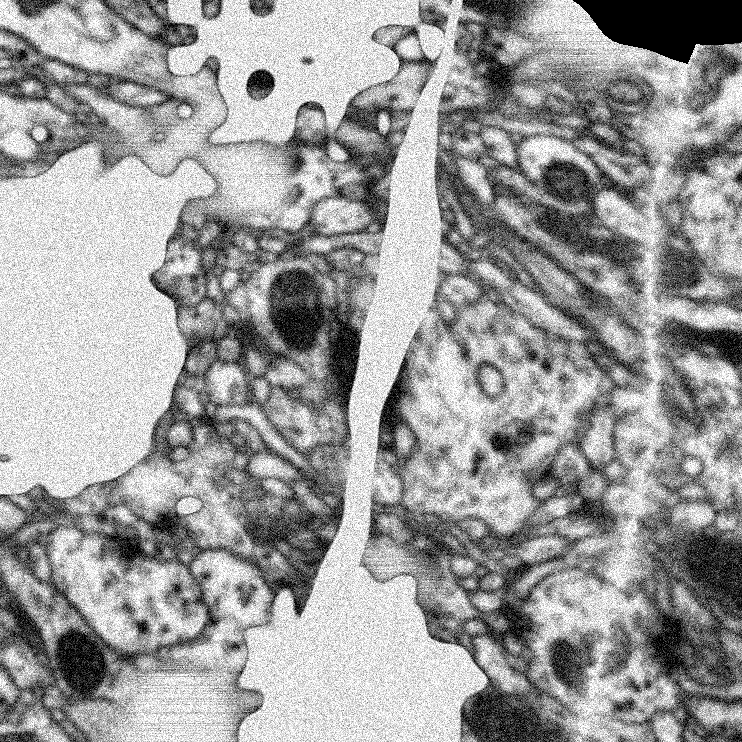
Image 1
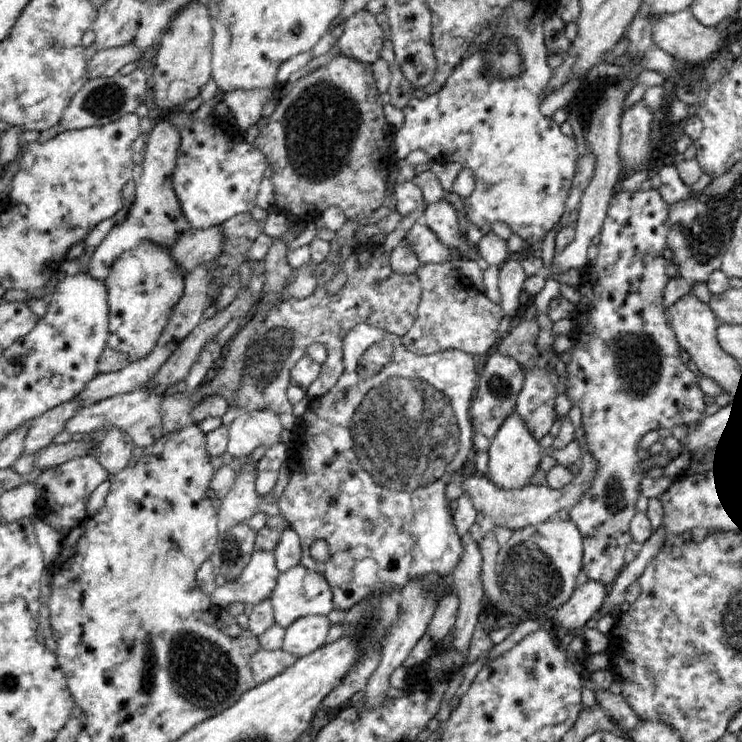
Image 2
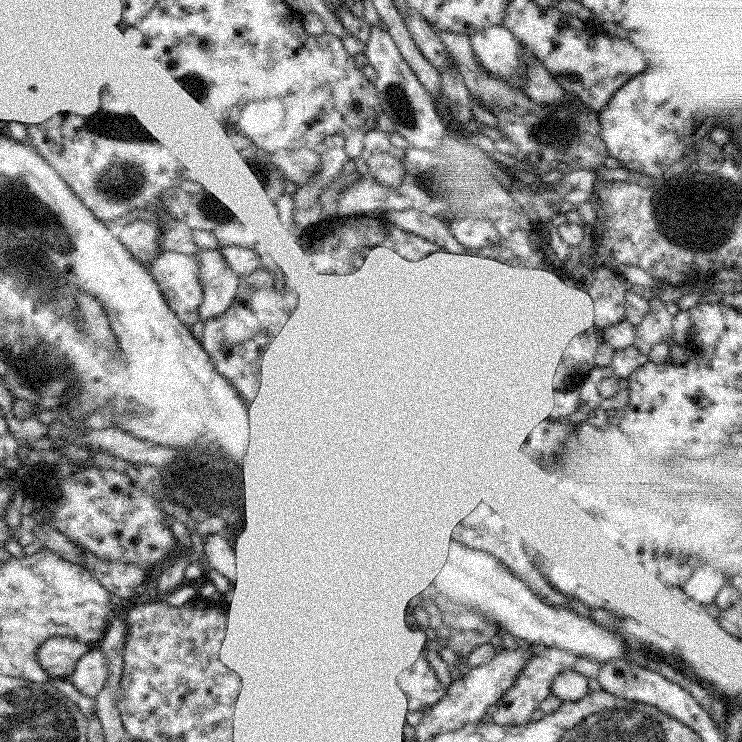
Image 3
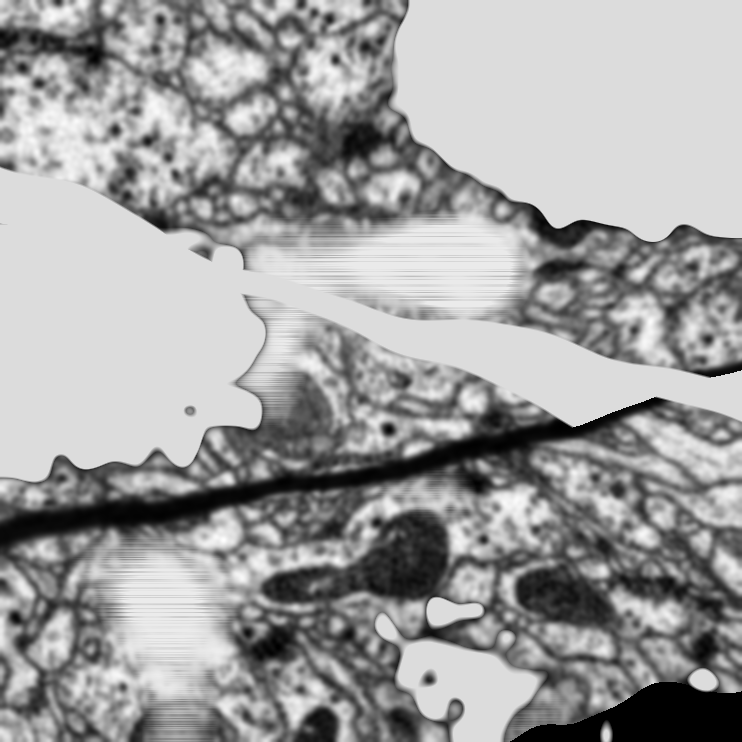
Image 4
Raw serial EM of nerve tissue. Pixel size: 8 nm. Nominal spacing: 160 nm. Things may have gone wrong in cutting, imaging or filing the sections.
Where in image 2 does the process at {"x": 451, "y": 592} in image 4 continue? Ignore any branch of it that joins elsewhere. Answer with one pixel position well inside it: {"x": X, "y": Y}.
{"x": 695, "y": 326}

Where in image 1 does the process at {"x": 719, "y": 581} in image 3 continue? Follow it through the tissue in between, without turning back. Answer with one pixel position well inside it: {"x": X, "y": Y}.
{"x": 131, "y": 93}

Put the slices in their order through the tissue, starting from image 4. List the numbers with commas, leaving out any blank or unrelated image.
4, 2, 3, 1

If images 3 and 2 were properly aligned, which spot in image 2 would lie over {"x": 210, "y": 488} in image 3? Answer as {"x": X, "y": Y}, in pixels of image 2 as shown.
{"x": 498, "y": 617}

